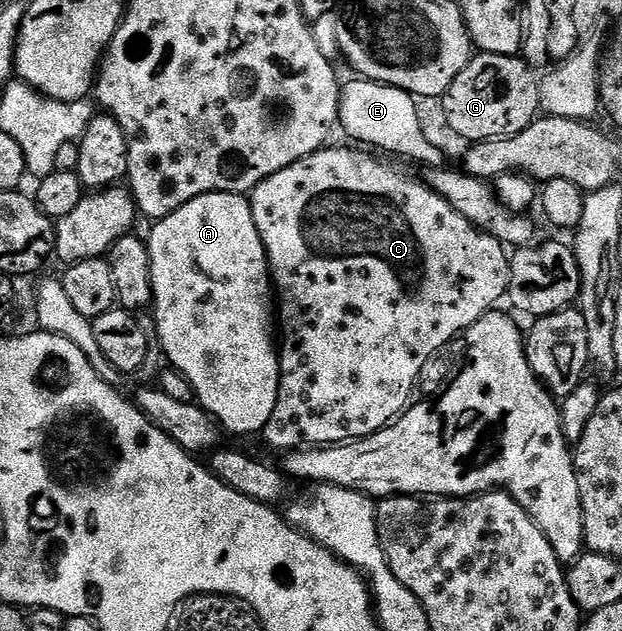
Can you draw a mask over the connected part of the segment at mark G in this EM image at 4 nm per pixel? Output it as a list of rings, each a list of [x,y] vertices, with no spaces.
[[[474,54],[469,64],[451,81],[446,89],[443,100],[447,121],[460,136],[469,139],[470,144],[482,143],[488,139],[506,139],[519,134],[527,125],[538,118],[541,111],[541,85],[538,76],[533,76],[534,68],[517,55],[486,55]]]

